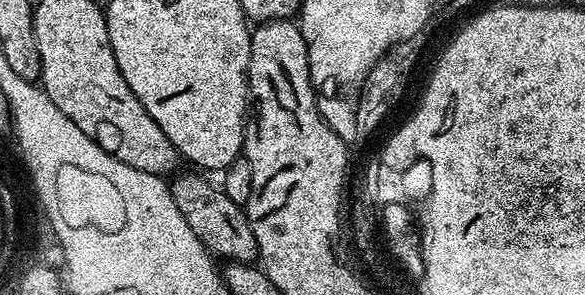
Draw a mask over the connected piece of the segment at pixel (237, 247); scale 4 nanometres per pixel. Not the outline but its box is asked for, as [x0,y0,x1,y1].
[170,174,258,265]

